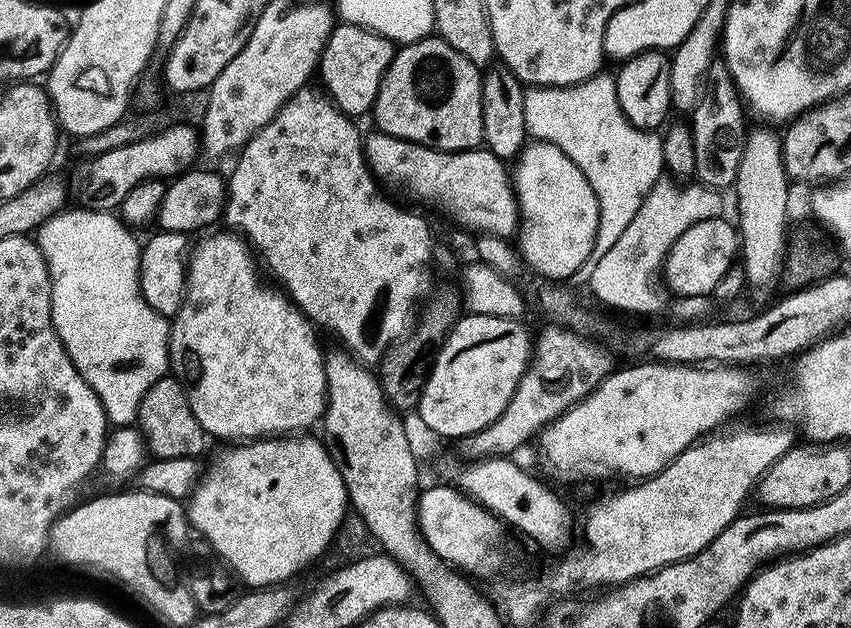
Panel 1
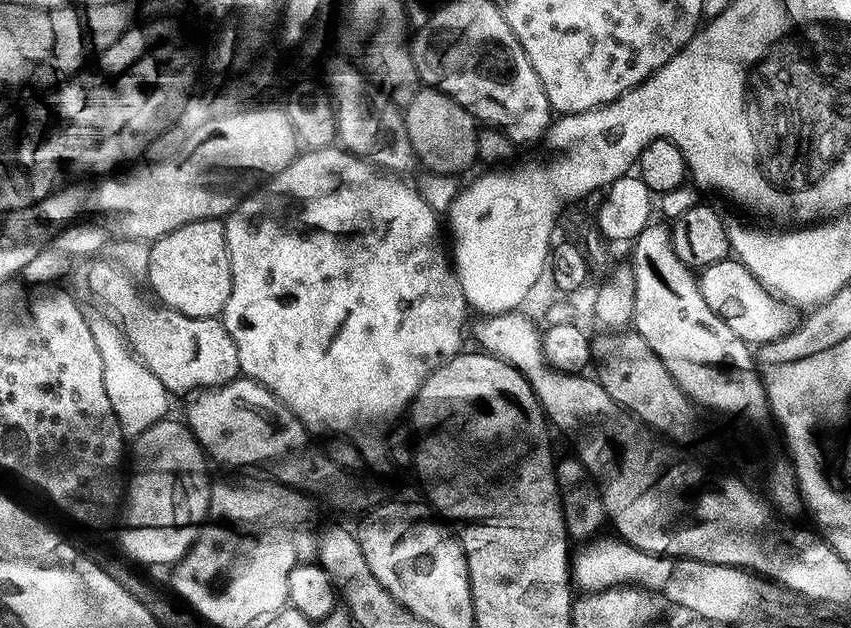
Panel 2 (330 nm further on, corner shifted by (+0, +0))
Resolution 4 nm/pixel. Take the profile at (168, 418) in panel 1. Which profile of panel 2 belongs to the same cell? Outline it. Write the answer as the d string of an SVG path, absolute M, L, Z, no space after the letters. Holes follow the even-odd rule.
M102 259L92 262L97 264L88 268L88 292L102 307L112 308L118 319L128 320L123 332L127 343L169 394L195 394L230 383L240 376L238 346L234 346L234 338L230 338L223 319L190 318L159 302L144 300L132 281L131 271L125 270L115 259Z

